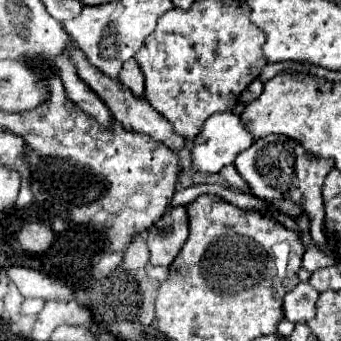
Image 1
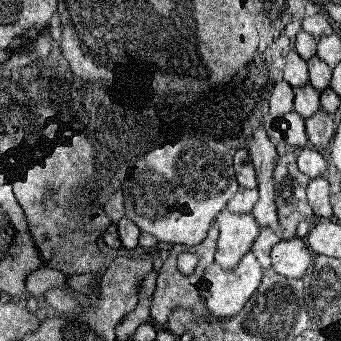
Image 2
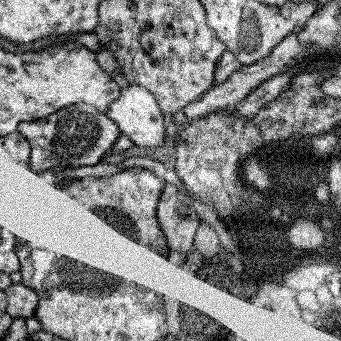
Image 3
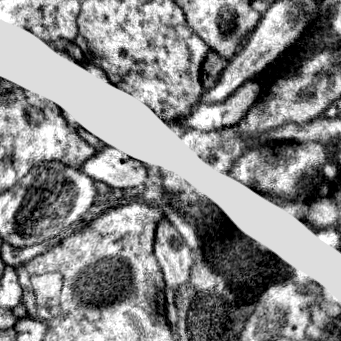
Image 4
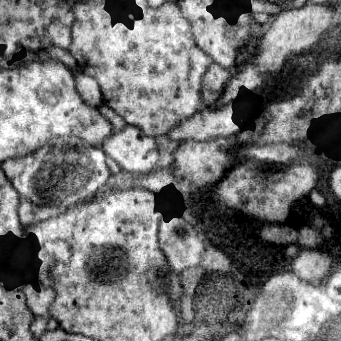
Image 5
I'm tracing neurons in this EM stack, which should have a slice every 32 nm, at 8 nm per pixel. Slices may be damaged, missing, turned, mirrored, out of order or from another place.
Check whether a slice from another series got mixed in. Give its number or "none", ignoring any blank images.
2

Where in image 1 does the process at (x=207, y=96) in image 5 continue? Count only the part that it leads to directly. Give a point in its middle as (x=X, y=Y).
(x=131, y=76)

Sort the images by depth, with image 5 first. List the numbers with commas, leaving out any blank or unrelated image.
5, 4, 3, 1

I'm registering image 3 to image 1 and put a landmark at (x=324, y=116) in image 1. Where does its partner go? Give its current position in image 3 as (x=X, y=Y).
(x=29, y=86)

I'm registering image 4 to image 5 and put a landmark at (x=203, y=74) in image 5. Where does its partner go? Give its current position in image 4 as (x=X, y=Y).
(x=203, y=62)

